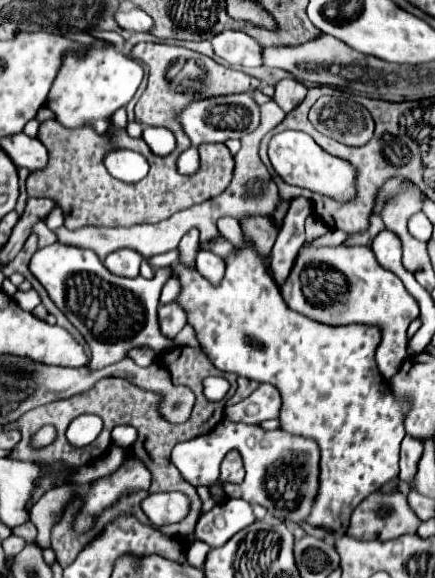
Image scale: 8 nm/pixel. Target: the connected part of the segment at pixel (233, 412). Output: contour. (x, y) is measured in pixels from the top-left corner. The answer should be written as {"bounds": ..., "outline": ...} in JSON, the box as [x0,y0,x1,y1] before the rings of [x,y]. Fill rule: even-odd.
{"bounds":[225,384,281,424],"outline":[[[259,384],[259,388],[235,406],[225,408],[225,418],[233,422],[259,424],[269,418],[277,418],[281,408],[281,396],[275,386]]]}

